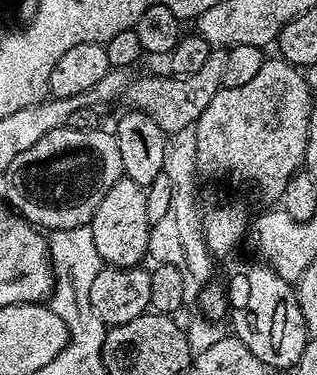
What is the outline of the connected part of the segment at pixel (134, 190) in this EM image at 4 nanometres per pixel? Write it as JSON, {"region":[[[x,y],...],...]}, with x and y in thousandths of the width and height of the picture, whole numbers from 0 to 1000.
{"region":[[[375,475],[334,512],[309,565],[297,565],[284,595],[309,677],[344,709],[438,709],[467,677],[467,619],[473,595],[461,576],[461,504],[423,491],[407,475]]]}

